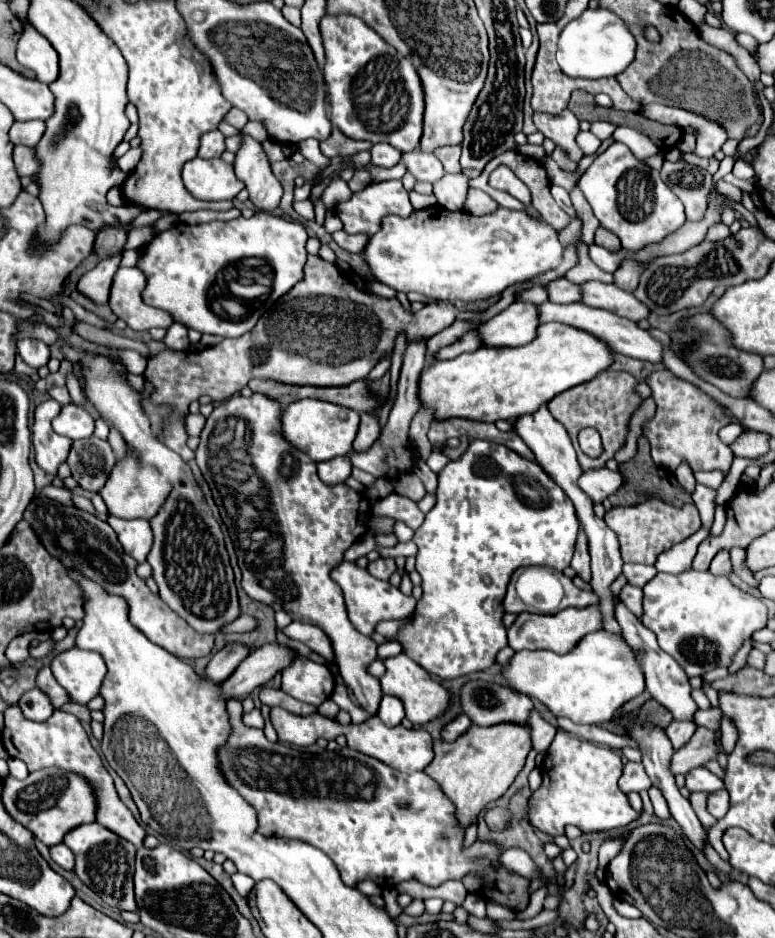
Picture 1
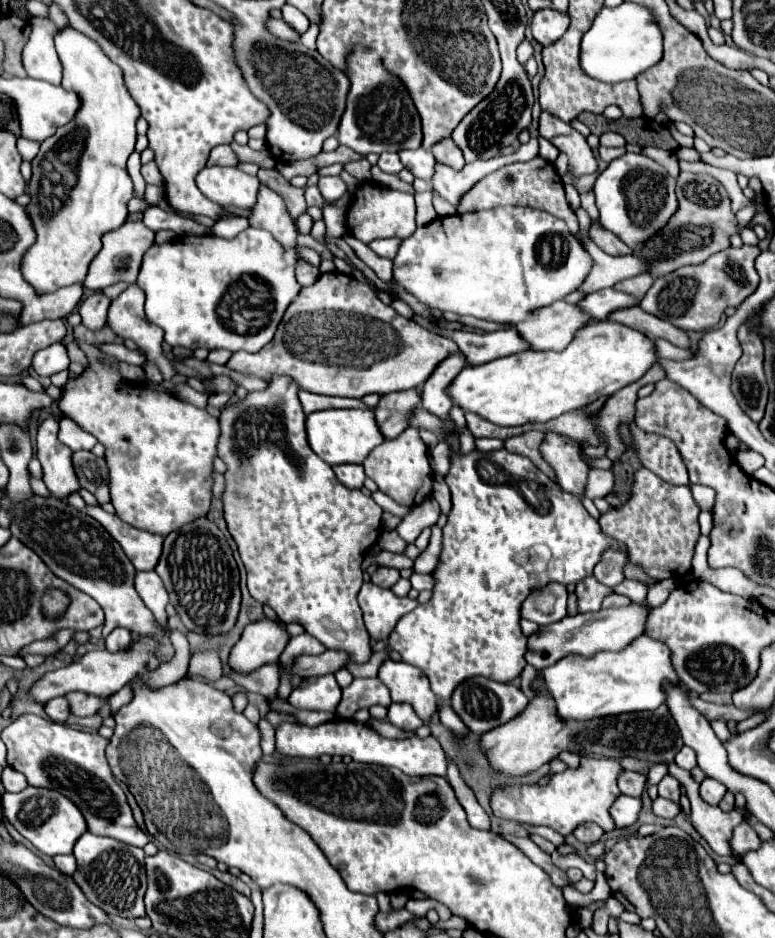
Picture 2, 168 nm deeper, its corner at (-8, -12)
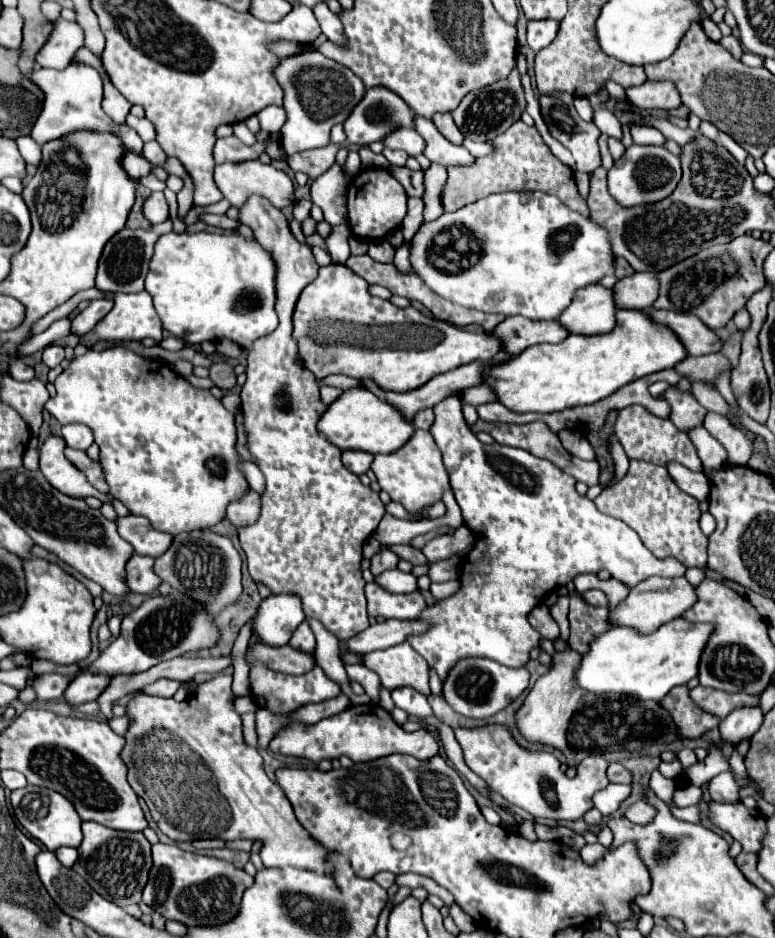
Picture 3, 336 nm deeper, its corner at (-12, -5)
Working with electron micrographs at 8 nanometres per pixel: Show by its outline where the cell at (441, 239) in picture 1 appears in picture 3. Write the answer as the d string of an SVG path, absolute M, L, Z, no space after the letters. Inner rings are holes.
M541 191L497 193L453 213L443 213L435 221L421 225L409 241L409 251L413 271L439 297L483 313L521 315L533 321L557 319L577 289L613 273L615 265L607 231L593 225L589 217L571 211L557 197Z

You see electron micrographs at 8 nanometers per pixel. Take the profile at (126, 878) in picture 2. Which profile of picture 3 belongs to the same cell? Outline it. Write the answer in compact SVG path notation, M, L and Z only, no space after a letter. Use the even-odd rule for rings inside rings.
M83 823L83 841L79 845L79 861L73 869L103 897L119 907L139 905L151 869L151 845L143 833L115 831L99 823Z

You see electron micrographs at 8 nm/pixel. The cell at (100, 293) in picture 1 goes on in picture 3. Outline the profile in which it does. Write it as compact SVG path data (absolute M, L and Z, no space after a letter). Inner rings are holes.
M93 299L89 301L89 305L75 315L75 319L71 321L73 325L73 333L89 333L93 331L93 327L111 311L113 301L109 299Z

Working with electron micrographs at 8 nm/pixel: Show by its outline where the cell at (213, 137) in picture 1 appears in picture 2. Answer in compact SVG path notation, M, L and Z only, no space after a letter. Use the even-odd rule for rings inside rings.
M215 146L211 150L211 156L209 156L209 162L207 166L237 166L239 164L239 158L237 154L231 150L231 146Z

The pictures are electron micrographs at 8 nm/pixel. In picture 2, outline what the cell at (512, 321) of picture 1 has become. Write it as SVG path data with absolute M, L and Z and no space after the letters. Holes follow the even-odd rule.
M563 300L541 308L529 320L517 324L517 330L531 344L533 350L563 350L569 340L593 318L585 314L577 304Z

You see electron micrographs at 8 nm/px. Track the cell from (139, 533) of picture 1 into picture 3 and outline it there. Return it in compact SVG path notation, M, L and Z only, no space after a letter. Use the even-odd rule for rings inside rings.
M131 513L127 517L117 517L115 523L119 529L119 535L135 547L137 555L159 557L171 545L173 537L169 533L161 533L157 529L151 529L151 525L145 517Z

